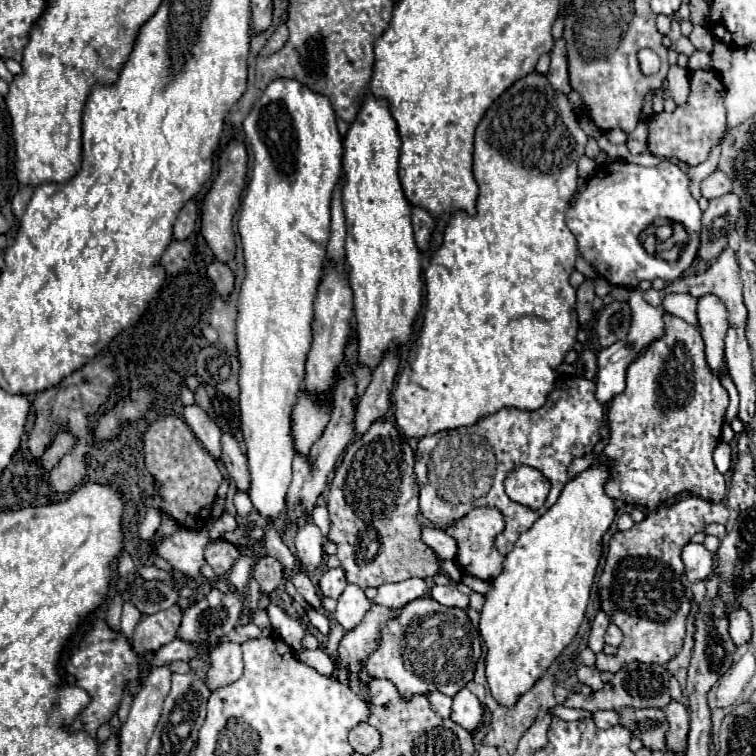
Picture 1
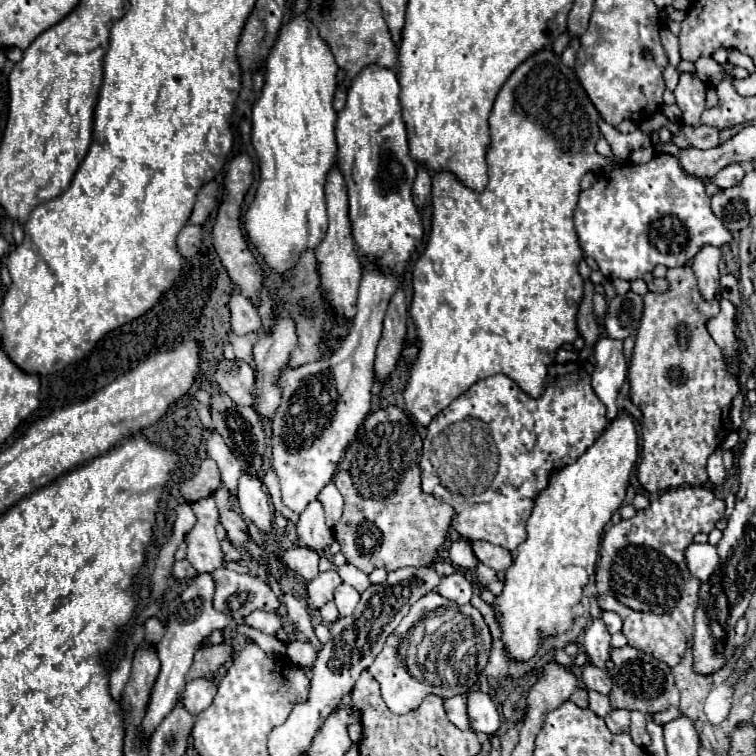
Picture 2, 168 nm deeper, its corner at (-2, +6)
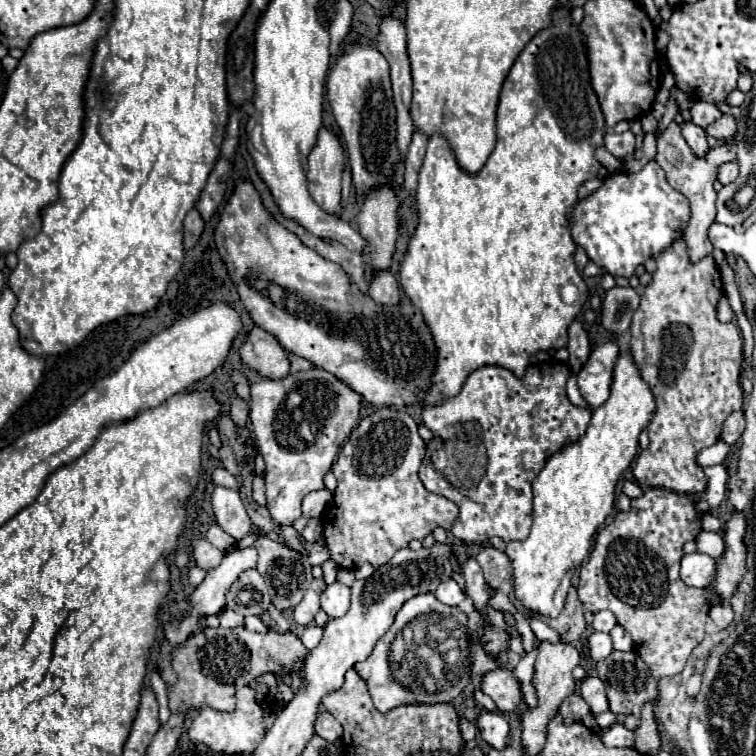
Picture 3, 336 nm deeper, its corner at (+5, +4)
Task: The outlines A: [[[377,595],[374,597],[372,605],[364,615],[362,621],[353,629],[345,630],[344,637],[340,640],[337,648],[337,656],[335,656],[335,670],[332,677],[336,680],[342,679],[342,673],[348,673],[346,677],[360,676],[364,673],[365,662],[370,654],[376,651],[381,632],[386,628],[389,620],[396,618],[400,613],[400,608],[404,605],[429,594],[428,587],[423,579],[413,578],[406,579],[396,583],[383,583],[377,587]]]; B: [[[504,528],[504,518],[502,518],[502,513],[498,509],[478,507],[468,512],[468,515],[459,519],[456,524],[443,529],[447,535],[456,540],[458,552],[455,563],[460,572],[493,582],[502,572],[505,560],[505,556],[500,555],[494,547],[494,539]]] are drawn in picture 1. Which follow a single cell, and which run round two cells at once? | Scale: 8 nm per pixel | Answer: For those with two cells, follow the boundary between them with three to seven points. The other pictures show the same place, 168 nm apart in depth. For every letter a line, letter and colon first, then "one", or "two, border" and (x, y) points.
A: two, border (373, 602), (383, 606), (399, 608)
B: one

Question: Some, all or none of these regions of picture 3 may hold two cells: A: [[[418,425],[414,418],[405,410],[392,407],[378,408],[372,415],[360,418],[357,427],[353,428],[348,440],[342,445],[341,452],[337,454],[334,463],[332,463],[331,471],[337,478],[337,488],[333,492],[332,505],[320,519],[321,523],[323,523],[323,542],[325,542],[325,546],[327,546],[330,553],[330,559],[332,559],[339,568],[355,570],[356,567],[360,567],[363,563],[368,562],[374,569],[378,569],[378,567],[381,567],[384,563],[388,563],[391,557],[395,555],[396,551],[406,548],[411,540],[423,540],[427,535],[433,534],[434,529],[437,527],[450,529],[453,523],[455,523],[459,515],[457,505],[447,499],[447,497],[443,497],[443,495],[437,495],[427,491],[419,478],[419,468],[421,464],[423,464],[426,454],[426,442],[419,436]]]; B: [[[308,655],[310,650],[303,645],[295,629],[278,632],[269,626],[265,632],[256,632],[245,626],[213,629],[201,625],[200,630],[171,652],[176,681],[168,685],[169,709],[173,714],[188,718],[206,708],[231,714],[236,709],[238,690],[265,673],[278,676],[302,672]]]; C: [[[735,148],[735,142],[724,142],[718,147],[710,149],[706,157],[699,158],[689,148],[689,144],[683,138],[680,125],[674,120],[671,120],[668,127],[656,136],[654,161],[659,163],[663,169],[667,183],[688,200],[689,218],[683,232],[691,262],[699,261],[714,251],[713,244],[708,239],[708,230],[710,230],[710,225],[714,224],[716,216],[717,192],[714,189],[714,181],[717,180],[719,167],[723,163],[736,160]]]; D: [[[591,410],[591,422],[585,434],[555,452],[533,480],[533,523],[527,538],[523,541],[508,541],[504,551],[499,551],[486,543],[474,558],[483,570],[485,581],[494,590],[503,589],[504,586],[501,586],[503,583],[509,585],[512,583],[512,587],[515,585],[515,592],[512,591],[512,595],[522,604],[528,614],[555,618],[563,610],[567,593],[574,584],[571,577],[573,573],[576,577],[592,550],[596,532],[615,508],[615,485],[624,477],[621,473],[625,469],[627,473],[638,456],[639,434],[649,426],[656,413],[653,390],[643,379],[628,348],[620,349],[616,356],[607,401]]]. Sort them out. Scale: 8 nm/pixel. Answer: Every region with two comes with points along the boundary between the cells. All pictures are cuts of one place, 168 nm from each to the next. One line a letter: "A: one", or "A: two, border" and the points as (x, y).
A: one
B: one
C: one
D: two, border (504, 551), (512, 567), (512, 582)

